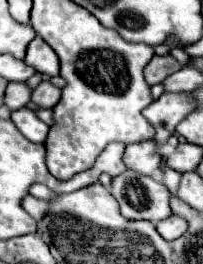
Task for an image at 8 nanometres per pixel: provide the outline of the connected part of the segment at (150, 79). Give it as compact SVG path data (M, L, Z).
M155 55L155 57L147 63L147 67L143 69L143 77L145 77L147 85L157 85L157 83L161 83L167 75L173 75L173 73L179 71L179 69L183 69L183 65L177 63L171 55L163 55L163 57Z

